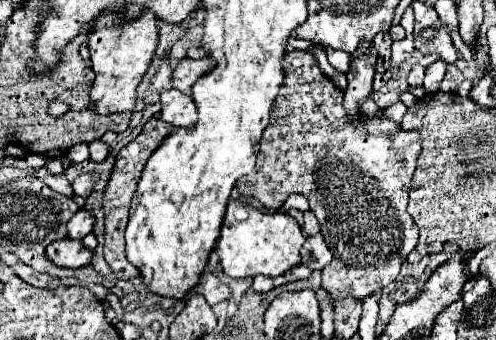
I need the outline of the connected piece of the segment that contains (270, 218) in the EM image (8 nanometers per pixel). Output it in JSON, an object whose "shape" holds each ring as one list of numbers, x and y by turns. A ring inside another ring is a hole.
{"shape":[[229,200,227,214,217,244,219,264,231,278,245,276,281,276,289,268,299,264,299,242,305,242,301,226,285,212,263,212,251,204]]}

